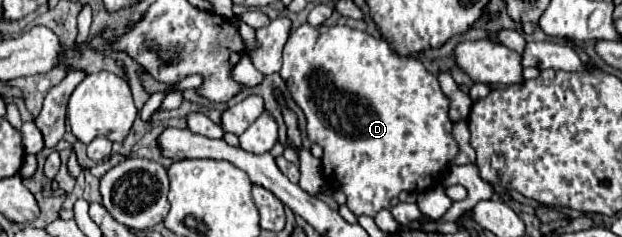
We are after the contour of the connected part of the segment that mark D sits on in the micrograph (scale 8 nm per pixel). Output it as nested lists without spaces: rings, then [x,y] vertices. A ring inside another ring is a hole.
[[[305,23],[291,31],[291,37],[283,47],[283,67],[279,73],[287,81],[291,97],[307,115],[308,138],[323,147],[325,181],[347,195],[347,207],[355,215],[375,217],[377,211],[389,209],[391,199],[401,191],[421,193],[431,189],[433,183],[437,185],[437,179],[441,181],[445,169],[459,153],[451,135],[451,101],[441,91],[439,81],[419,59],[399,55],[385,39],[375,39],[373,35],[347,25],[311,27]]]

